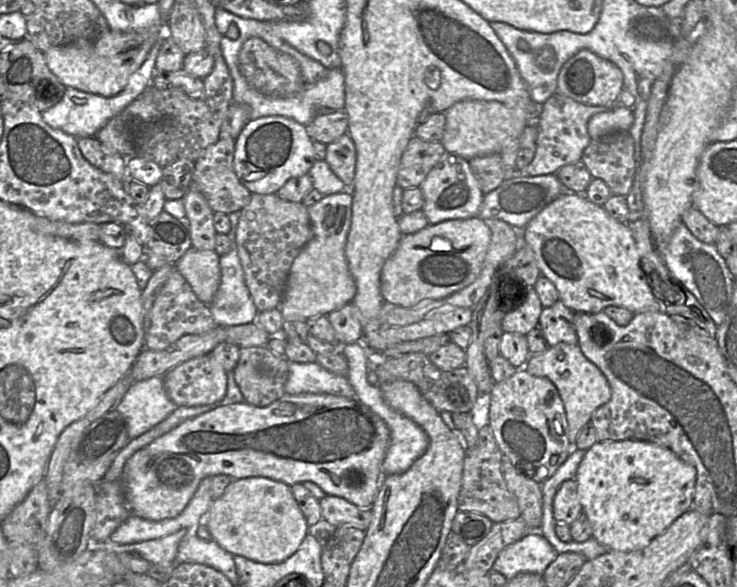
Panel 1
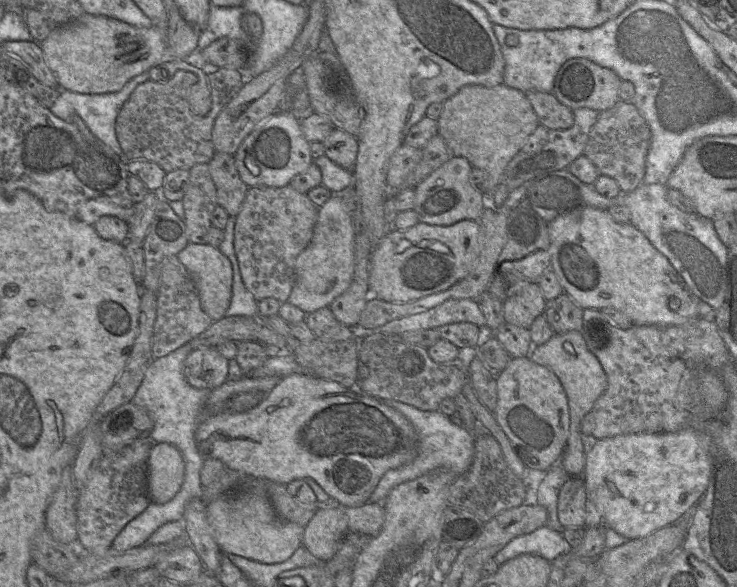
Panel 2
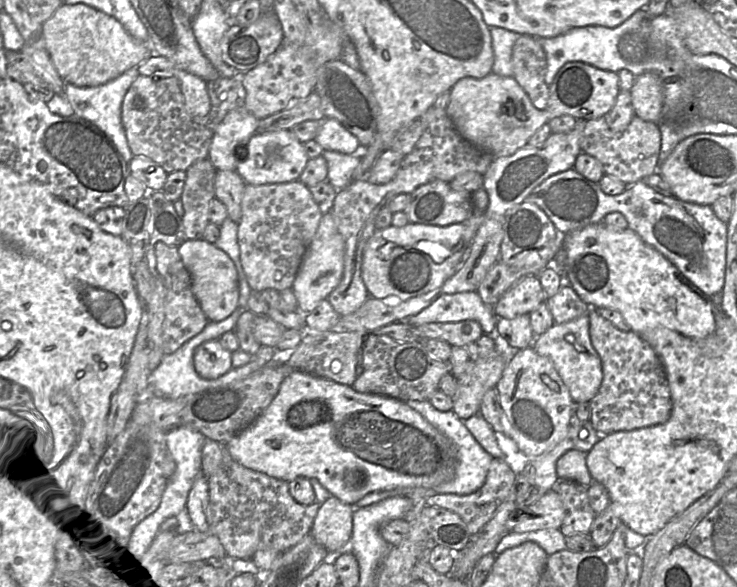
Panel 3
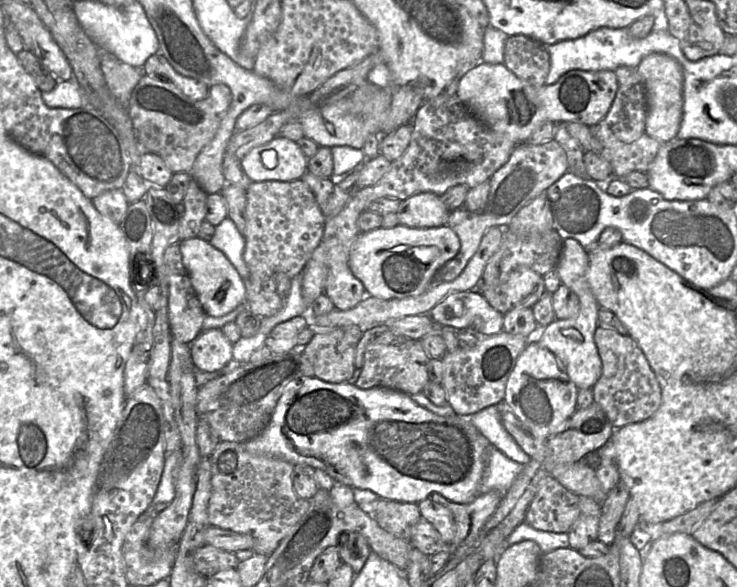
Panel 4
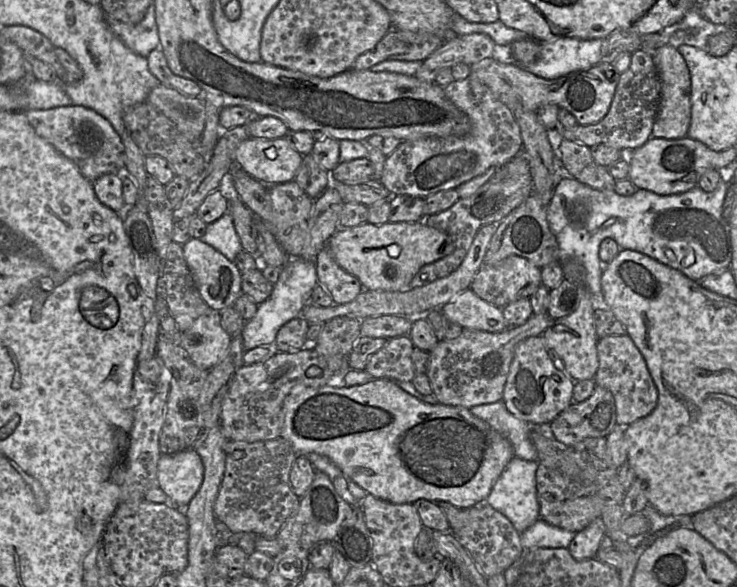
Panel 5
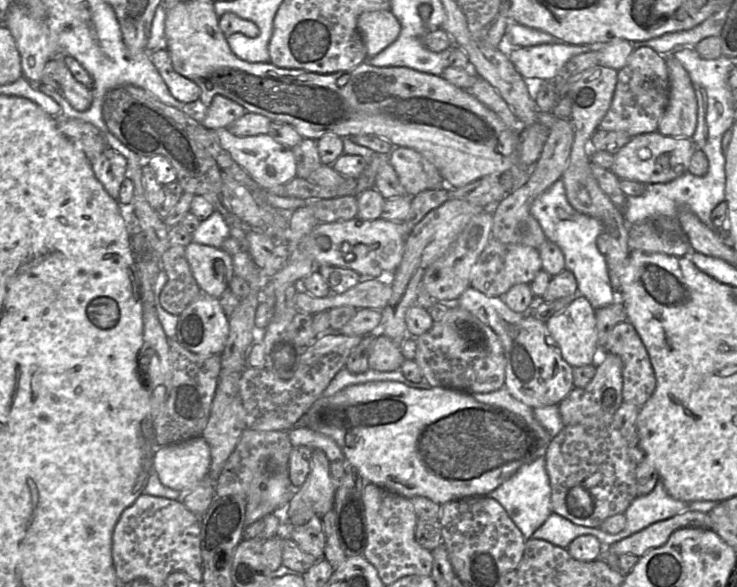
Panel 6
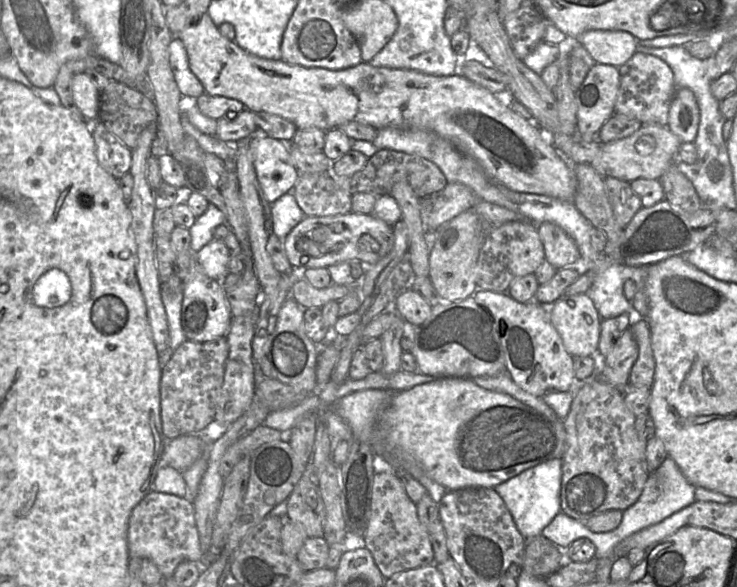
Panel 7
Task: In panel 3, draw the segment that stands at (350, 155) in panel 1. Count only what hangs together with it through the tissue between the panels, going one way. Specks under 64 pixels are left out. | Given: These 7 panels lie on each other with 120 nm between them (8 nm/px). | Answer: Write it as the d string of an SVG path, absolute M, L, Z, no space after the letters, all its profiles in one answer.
M325 118L321 121L314 140L323 150L336 151L343 154L357 154L361 151L361 144L357 137L333 118Z

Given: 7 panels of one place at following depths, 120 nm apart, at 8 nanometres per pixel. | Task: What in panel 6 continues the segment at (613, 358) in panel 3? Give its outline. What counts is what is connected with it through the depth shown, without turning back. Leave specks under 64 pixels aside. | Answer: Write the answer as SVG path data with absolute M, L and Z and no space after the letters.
M628 321L617 324L608 333L601 353L611 353L621 359L623 401L641 408L657 383L648 352L634 326Z

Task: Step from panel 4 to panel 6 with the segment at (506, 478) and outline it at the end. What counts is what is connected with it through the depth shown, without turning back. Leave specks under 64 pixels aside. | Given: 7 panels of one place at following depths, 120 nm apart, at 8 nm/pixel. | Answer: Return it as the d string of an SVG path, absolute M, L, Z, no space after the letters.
M539 457L521 466L511 477L493 490L489 496L505 508L524 538L530 539L552 513L551 487L545 467L545 457Z

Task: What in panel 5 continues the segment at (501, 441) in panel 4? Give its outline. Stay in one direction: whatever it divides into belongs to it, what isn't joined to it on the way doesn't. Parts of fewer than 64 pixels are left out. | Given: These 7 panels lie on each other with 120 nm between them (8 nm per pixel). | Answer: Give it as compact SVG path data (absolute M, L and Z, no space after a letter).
M503 400L473 406L470 411L507 437L514 457L538 462L537 450L530 439L532 426L510 413Z

